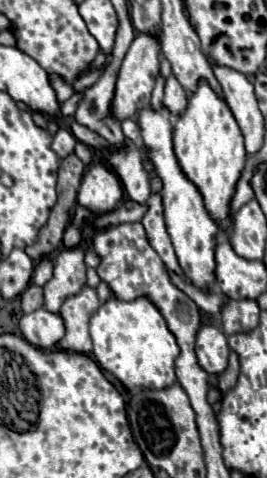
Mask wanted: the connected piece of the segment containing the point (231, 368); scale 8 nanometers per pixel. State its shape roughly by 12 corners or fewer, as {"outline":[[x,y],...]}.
{"outline":[[230,353],[230,365],[218,377],[218,391],[226,393],[238,379],[238,357]]}

